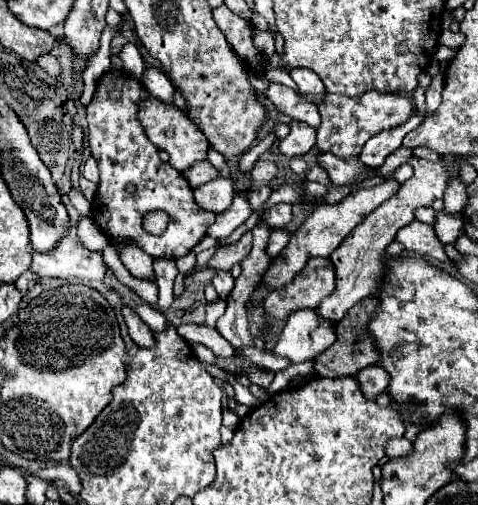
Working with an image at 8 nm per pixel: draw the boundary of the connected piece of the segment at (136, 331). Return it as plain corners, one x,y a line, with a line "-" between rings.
123,305
123,319
125,319
127,327
129,327
131,339
133,339
139,347
151,347
151,345
155,343
155,341
153,341
153,331
139,319
139,315
137,315
131,307
127,307
127,305

